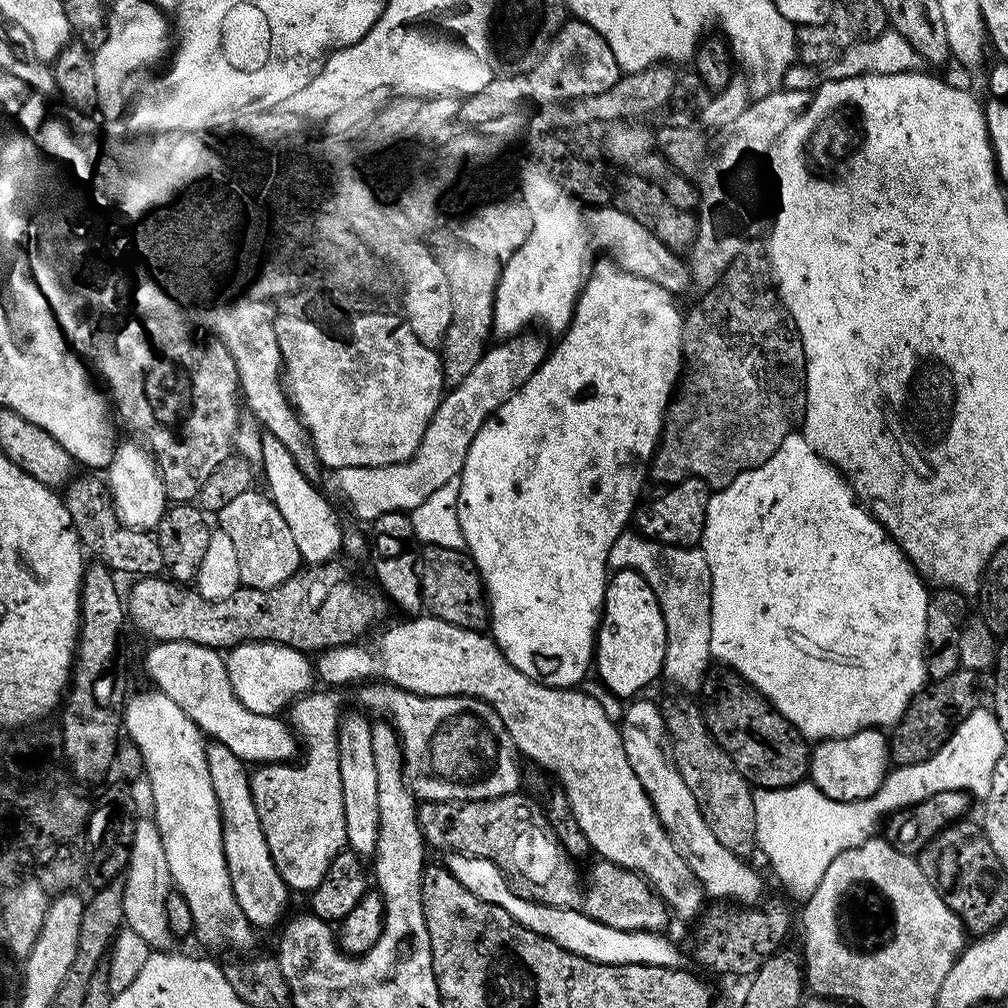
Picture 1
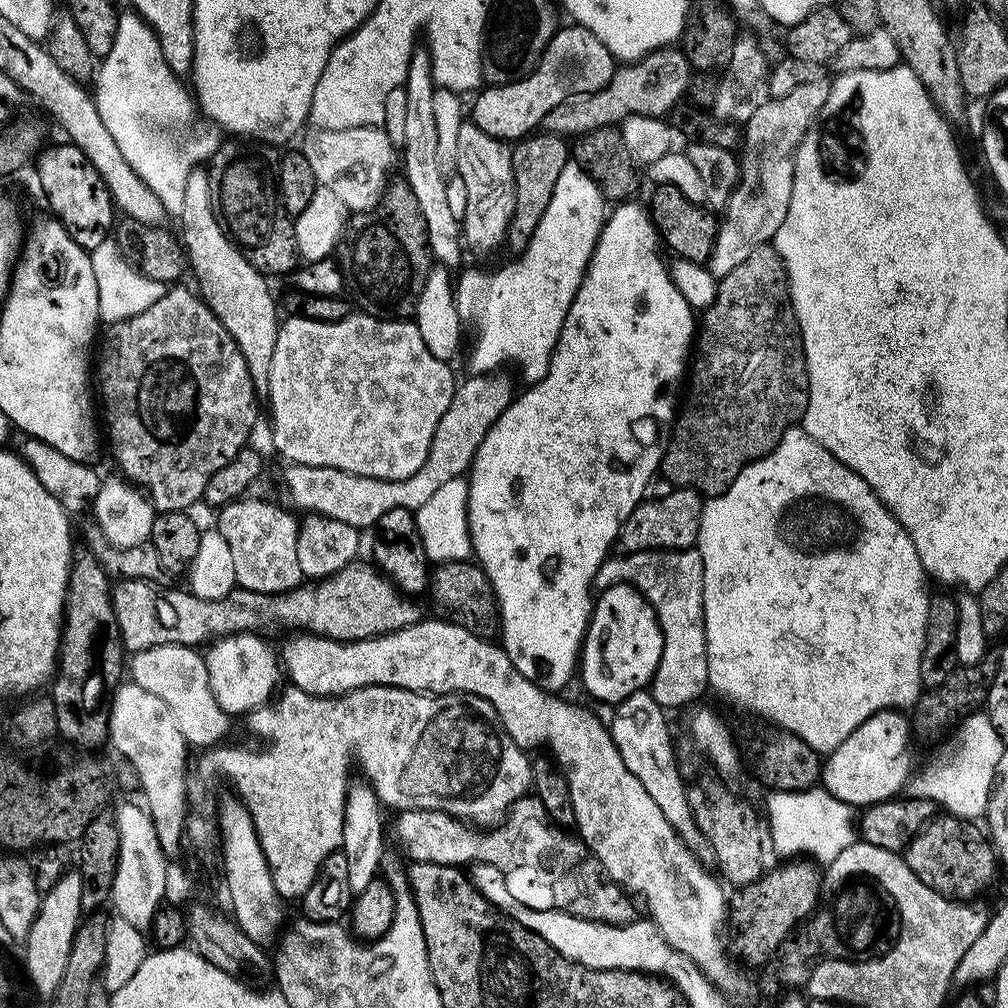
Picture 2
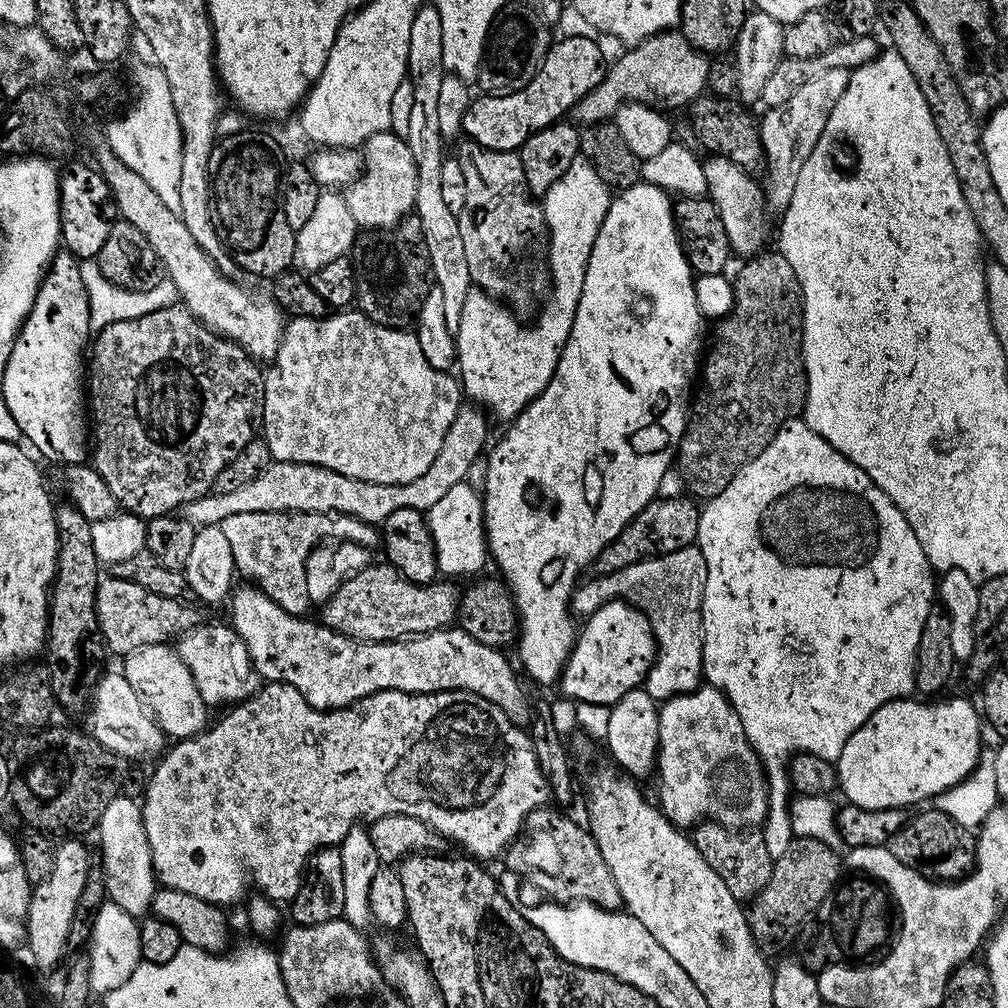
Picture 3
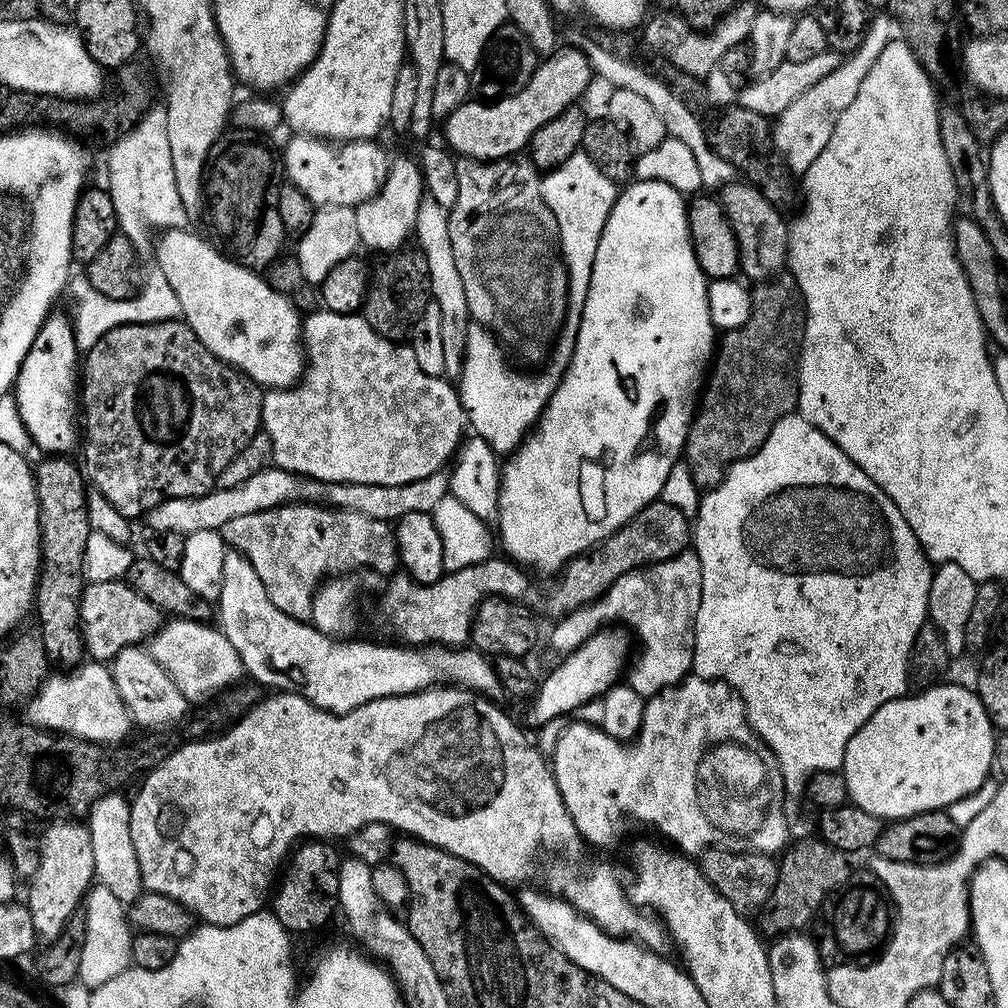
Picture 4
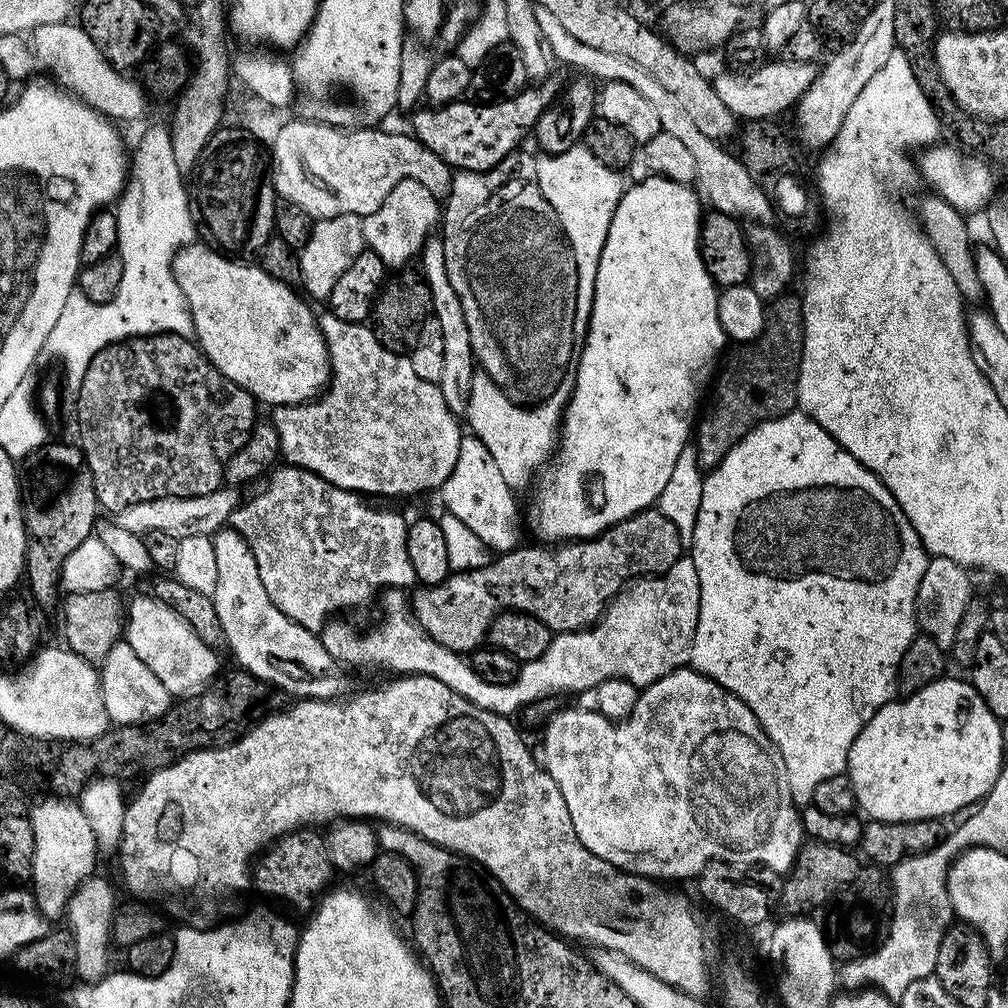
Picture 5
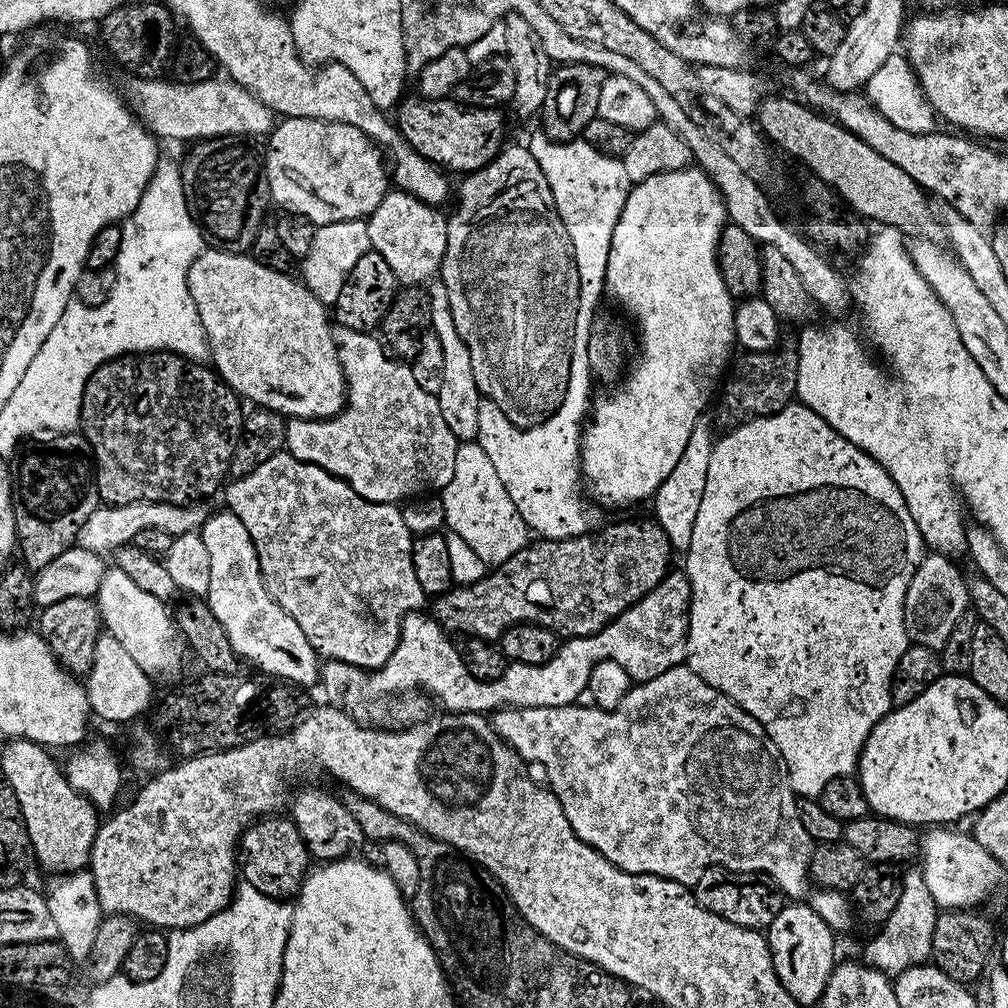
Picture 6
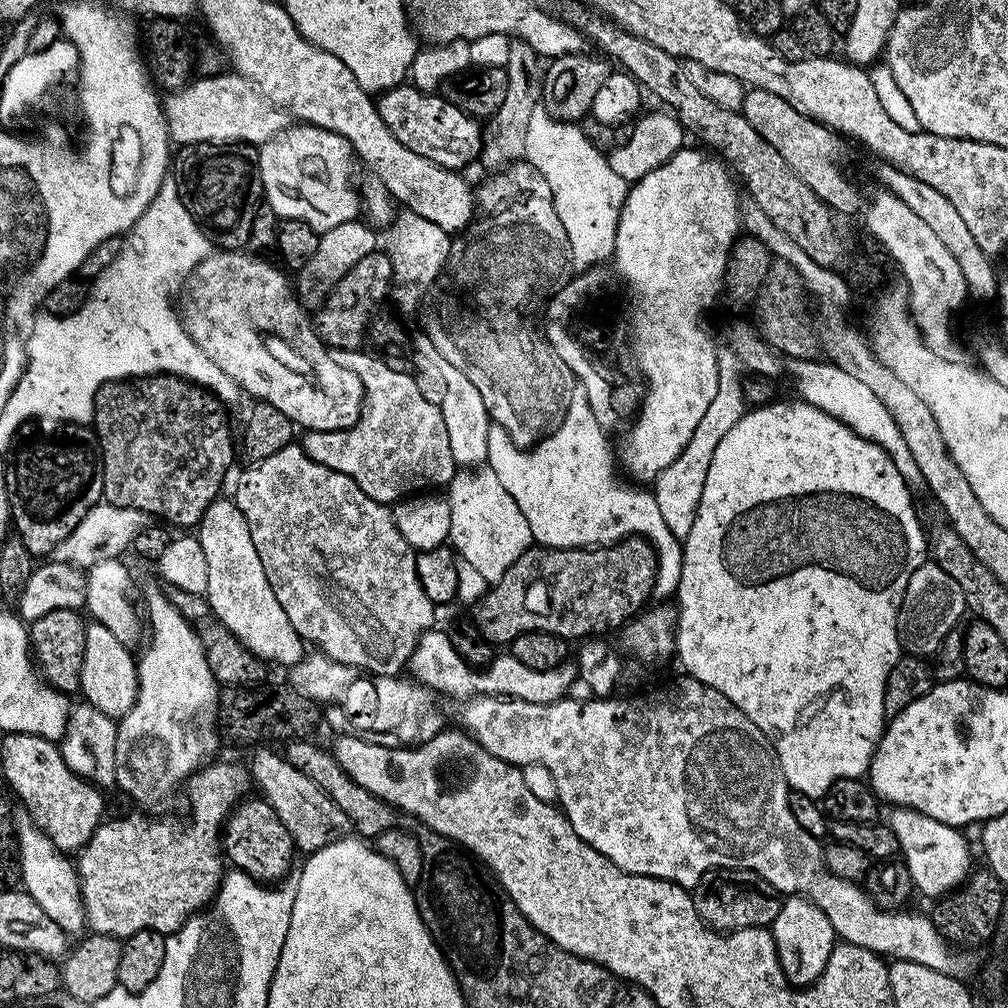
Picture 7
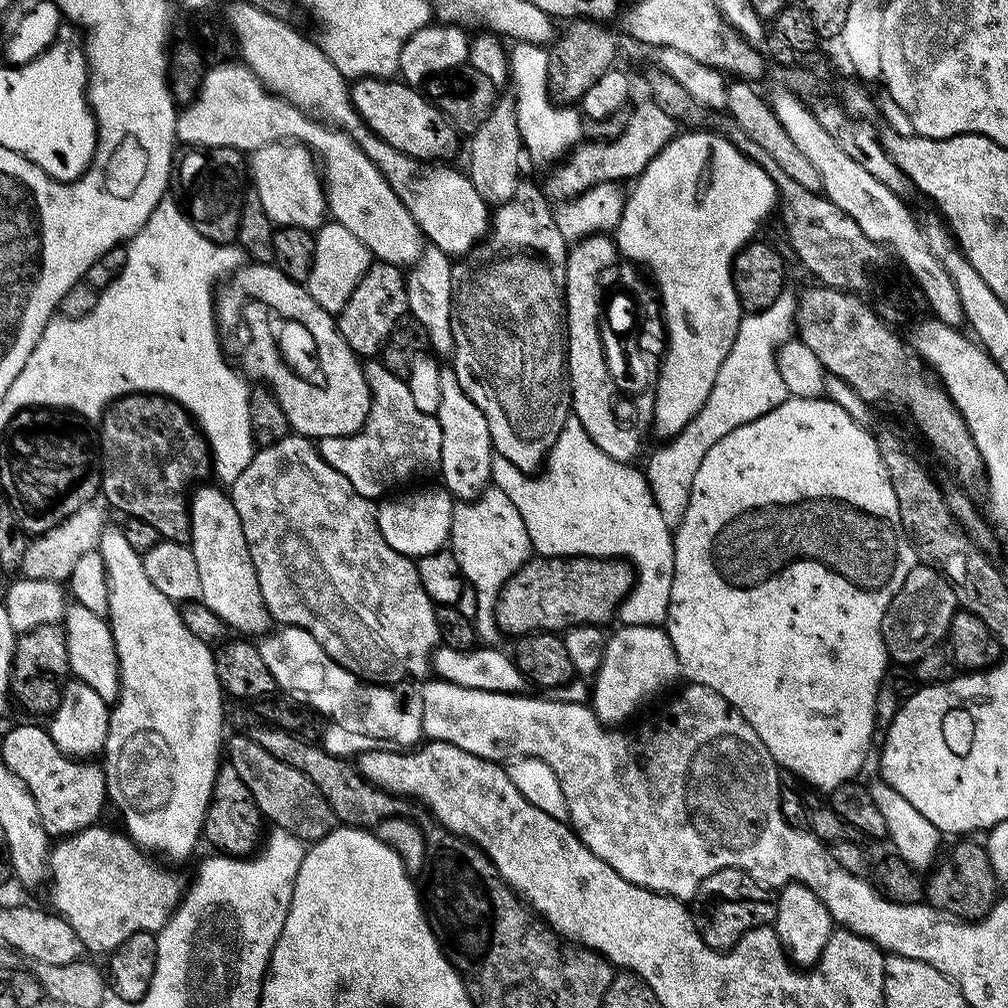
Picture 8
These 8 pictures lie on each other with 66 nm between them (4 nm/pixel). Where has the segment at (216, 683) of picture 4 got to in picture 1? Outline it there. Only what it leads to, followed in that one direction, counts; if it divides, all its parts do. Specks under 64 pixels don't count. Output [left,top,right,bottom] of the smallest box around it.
[224,640,313,716]

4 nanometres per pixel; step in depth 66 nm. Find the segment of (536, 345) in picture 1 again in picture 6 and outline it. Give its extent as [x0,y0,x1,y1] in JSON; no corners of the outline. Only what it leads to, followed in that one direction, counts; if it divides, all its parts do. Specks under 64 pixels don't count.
[77,502,210,554]

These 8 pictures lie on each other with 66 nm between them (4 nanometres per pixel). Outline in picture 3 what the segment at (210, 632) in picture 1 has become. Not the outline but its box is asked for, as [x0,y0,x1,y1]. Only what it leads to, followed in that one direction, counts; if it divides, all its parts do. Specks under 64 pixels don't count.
[96,562,460,658]

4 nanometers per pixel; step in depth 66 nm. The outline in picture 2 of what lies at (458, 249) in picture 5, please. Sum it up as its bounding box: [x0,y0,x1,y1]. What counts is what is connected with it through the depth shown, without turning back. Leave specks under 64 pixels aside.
[455,122,516,252]

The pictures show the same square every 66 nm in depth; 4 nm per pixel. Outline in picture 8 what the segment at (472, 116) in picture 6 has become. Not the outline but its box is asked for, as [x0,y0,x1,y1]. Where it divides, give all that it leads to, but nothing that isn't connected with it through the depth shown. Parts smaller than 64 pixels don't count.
[351,78,456,162]

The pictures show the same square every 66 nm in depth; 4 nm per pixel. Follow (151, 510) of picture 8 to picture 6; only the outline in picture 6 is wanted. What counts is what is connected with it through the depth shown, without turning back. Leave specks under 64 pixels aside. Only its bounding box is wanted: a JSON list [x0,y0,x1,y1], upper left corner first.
[79,351,245,505]

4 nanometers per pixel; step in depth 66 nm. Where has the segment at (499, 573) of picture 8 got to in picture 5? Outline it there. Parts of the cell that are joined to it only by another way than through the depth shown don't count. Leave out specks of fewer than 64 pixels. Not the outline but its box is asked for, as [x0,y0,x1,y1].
[438,435,517,553]

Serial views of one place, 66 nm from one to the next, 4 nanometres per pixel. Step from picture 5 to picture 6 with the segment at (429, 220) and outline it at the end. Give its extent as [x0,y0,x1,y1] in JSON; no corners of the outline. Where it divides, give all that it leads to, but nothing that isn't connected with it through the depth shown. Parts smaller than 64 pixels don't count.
[367,190,448,286]

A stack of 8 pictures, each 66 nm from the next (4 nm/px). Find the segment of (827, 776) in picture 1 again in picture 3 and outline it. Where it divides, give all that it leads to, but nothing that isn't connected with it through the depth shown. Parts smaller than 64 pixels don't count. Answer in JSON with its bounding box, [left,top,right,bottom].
[834,696,982,810]

